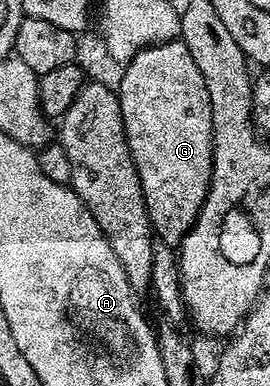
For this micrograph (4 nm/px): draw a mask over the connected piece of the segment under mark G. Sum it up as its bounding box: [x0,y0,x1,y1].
[117,39,213,247]

